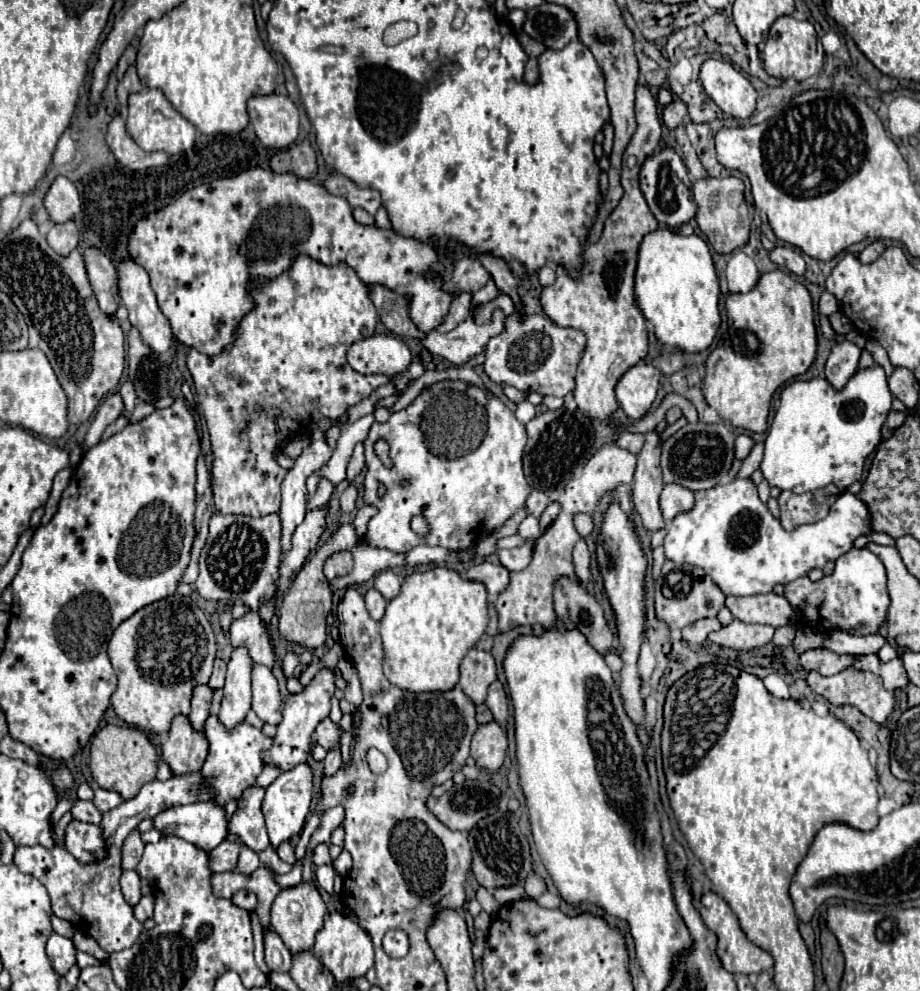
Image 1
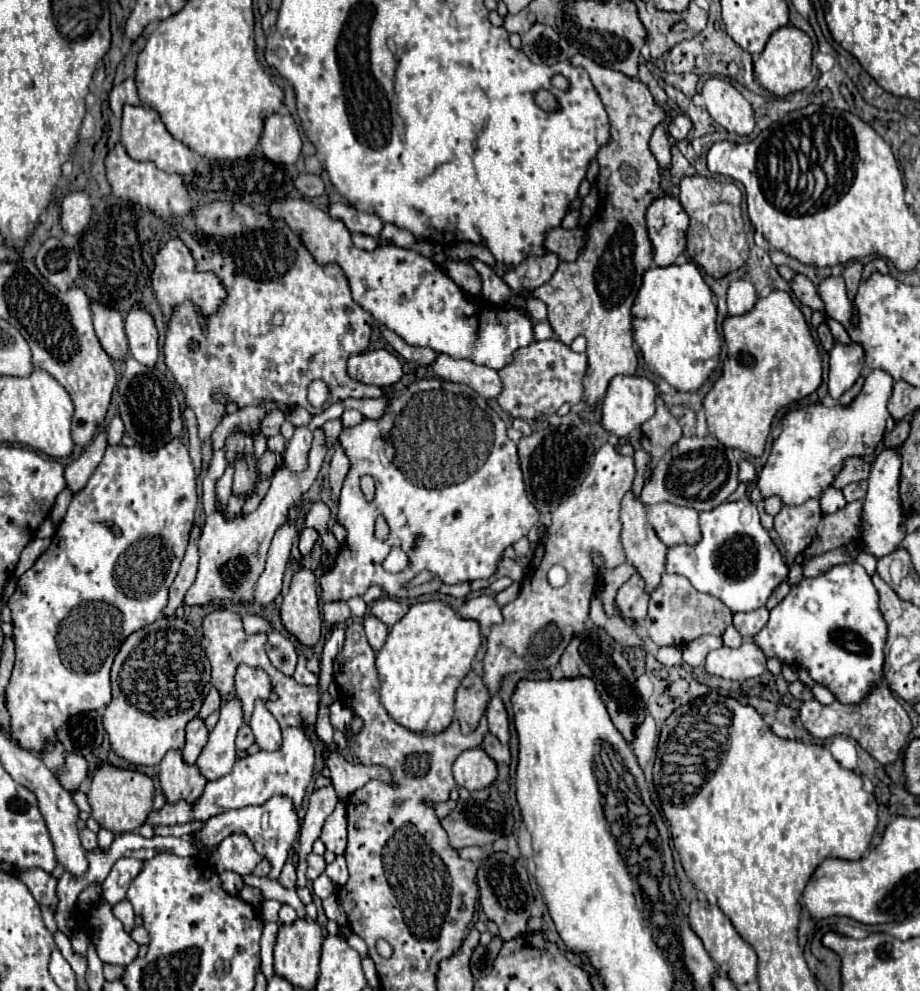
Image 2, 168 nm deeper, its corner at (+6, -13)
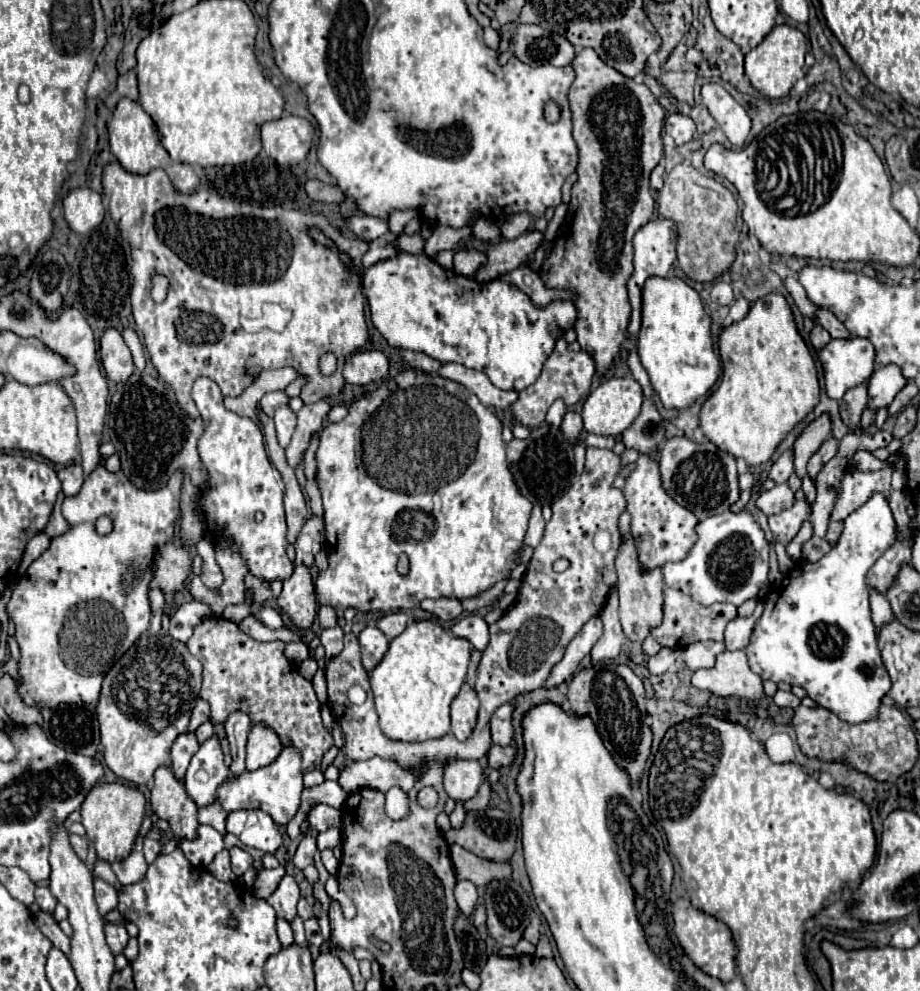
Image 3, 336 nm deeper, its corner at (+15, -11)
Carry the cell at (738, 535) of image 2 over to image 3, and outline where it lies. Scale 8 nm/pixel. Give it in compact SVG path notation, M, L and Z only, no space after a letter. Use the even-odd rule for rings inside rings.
M745 509L739 513L723 511L719 515L711 515L703 521L699 521L695 531L699 535L699 541L693 545L689 555L683 561L663 565L665 585L685 591L685 595L689 595L691 599L697 599L701 605L733 603L735 607L739 607L747 599L757 597L757 593L763 587L763 583L767 581L767 573L769 573L769 545L767 545L767 539L763 535L763 529L759 527L757 519Z

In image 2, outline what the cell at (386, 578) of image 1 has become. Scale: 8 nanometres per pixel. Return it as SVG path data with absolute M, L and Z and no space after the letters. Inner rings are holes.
M382 597L382 599L378 599L378 601L374 601L370 605L370 611L368 613L374 615L376 619L380 619L382 623L386 623L390 627L390 625L396 625L406 615L406 605L402 605L396 599Z

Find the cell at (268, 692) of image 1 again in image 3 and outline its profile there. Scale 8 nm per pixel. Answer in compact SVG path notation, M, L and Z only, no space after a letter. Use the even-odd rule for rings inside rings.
M251 723L247 737L247 769L269 765L281 753L281 741L277 733L265 723Z

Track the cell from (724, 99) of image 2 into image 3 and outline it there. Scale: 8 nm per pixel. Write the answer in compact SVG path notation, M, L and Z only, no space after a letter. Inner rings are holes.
M705 83L701 87L701 97L703 97L703 105L709 109L711 117L723 129L727 139L733 145L741 147L751 129L751 119L747 111L719 83Z

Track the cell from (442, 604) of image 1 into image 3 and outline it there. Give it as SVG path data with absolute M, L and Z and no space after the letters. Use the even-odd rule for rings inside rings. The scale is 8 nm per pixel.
M419 619L407 623L405 631L389 641L389 649L385 657L379 661L379 665L369 673L371 689L375 695L375 707L379 715L381 731L397 741L427 741L427 739L439 739L449 733L449 703L461 689L469 655L471 655L471 643L463 637L455 637L453 633L445 631L437 621L433 619Z

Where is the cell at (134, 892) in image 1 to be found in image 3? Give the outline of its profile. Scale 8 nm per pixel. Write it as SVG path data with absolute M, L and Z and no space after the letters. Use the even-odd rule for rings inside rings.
M105 921L105 939L109 943L109 949L113 951L113 955L119 955L123 953L125 945L127 945L127 929L123 923L109 923Z

